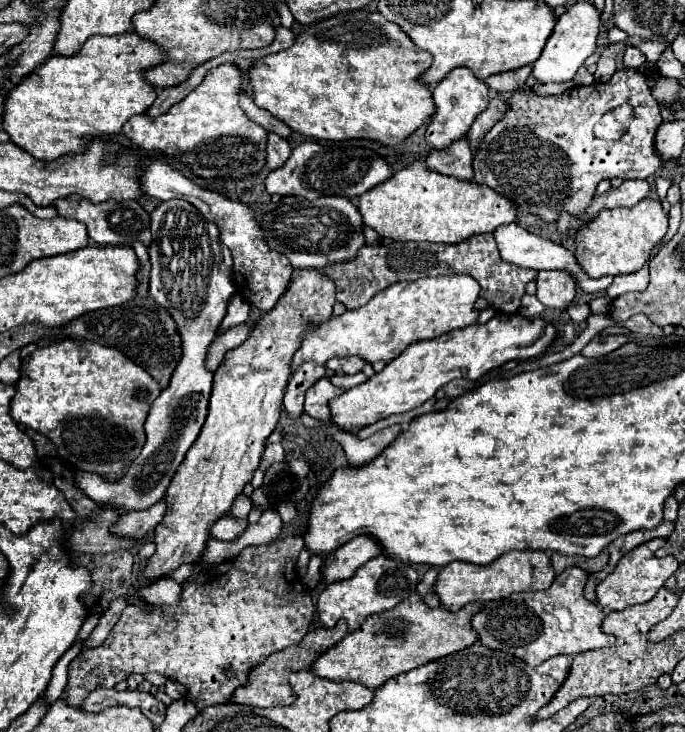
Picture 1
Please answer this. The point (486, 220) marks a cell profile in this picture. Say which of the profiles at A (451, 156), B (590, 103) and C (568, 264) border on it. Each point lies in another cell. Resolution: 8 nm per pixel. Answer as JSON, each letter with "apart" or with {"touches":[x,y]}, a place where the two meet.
{"A":{"touches":[445,174]},"B":{"touches":[498,192]},"C":{"touches":[503,225]}}

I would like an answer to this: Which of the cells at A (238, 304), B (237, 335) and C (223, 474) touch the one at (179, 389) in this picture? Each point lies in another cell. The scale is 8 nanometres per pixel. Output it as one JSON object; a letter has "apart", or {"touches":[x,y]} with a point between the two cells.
{"A":{"touches":[226,312]},"B":{"touches":[207,355]},"C":{"touches":[196,438]}}

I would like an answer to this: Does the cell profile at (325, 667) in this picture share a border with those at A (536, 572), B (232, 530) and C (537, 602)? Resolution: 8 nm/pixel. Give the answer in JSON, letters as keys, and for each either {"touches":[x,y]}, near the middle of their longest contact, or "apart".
{"A":{"touches":[459,609]},"B":"apart","C":{"touches":[472,624]}}

